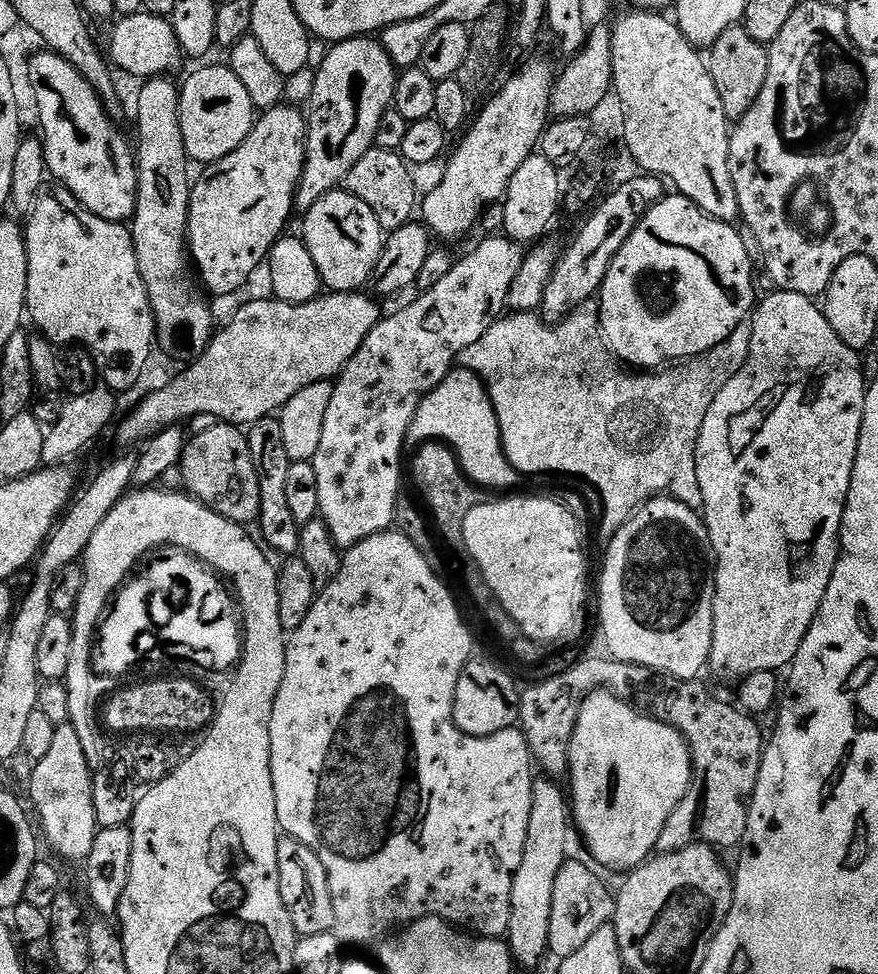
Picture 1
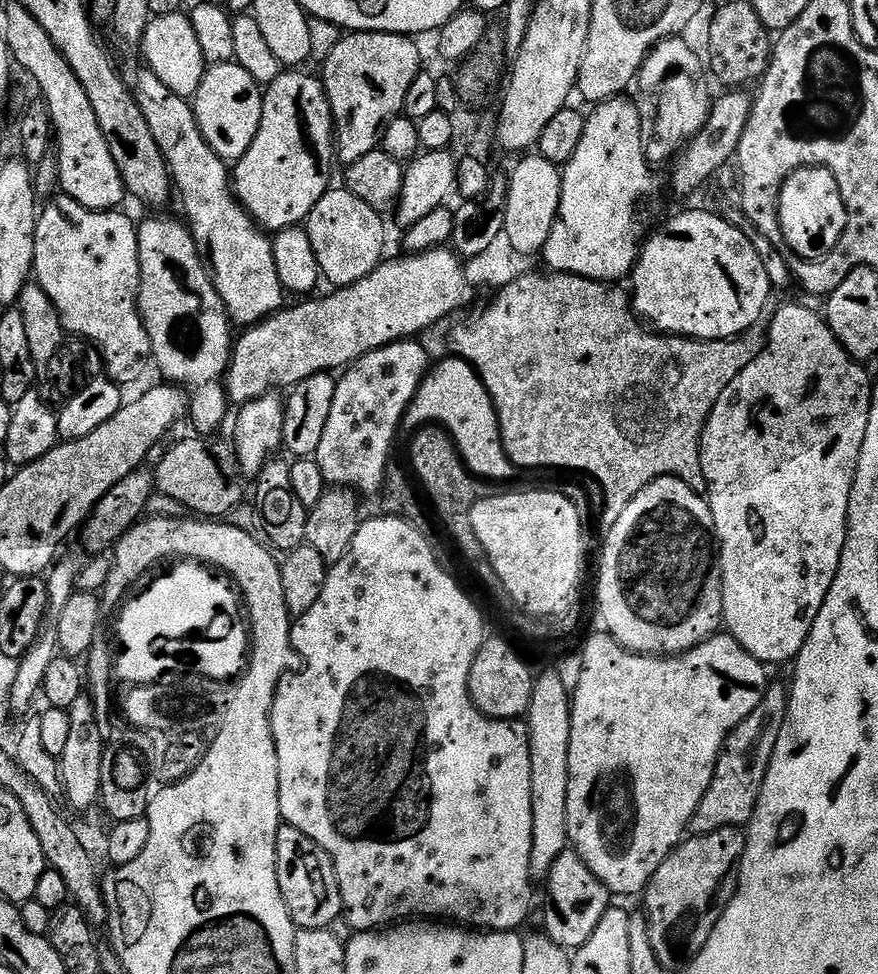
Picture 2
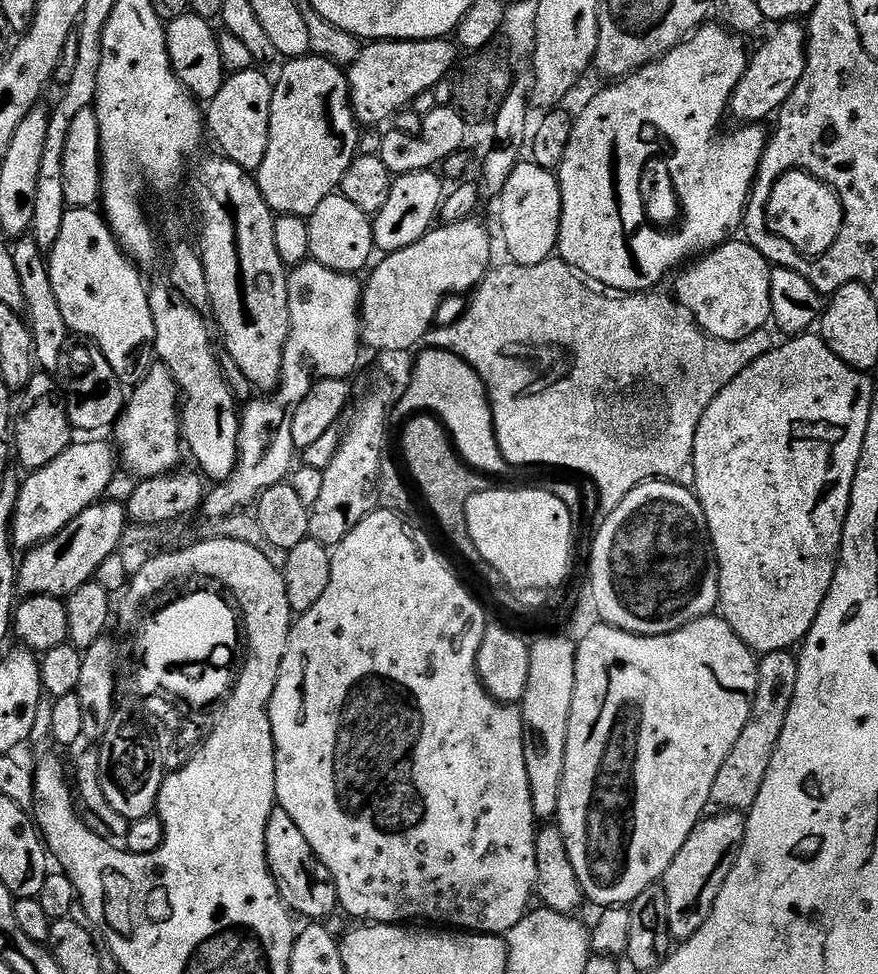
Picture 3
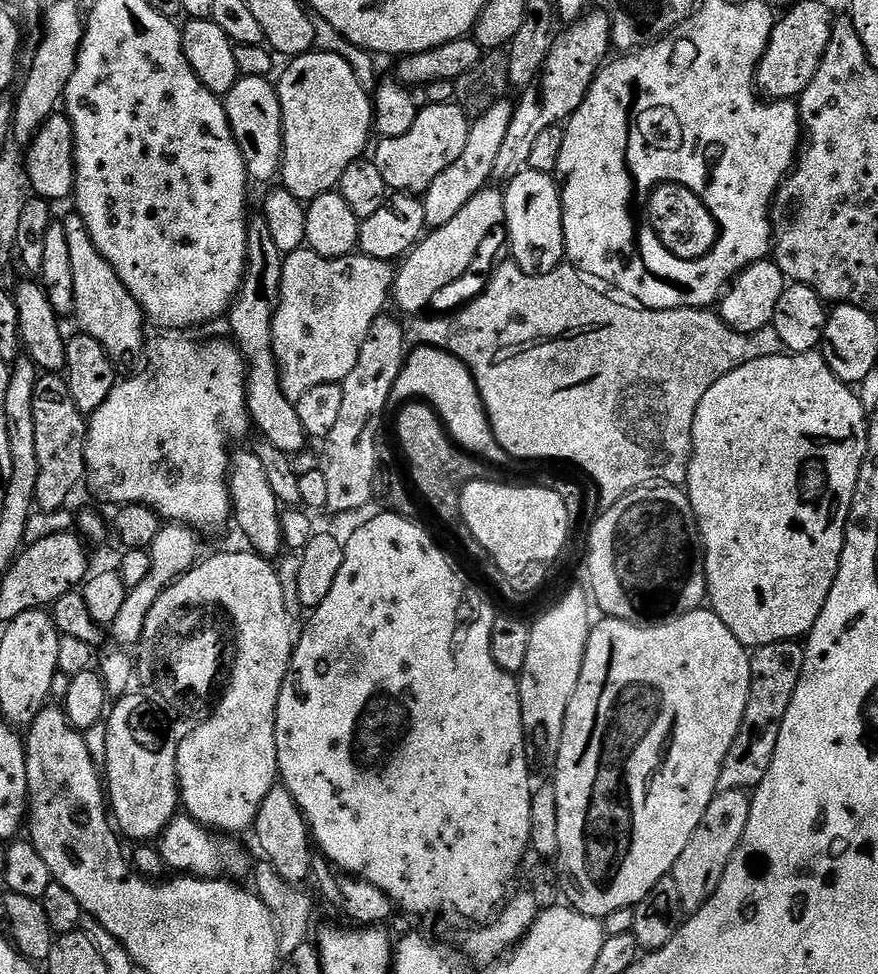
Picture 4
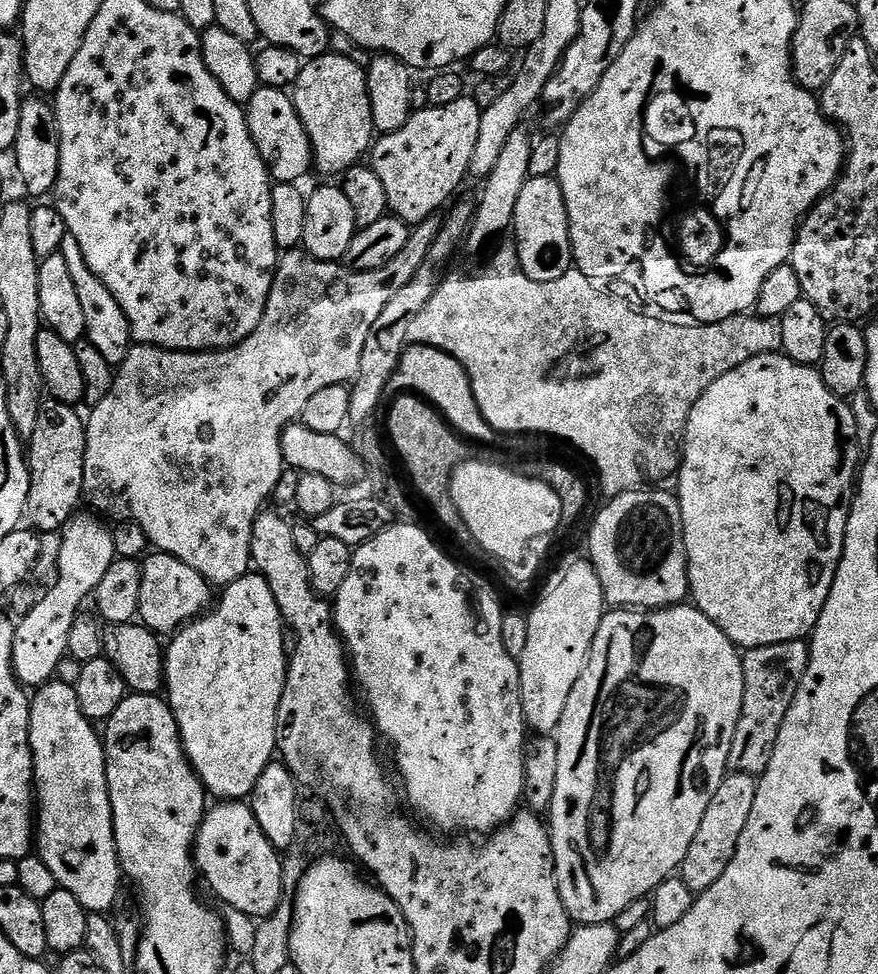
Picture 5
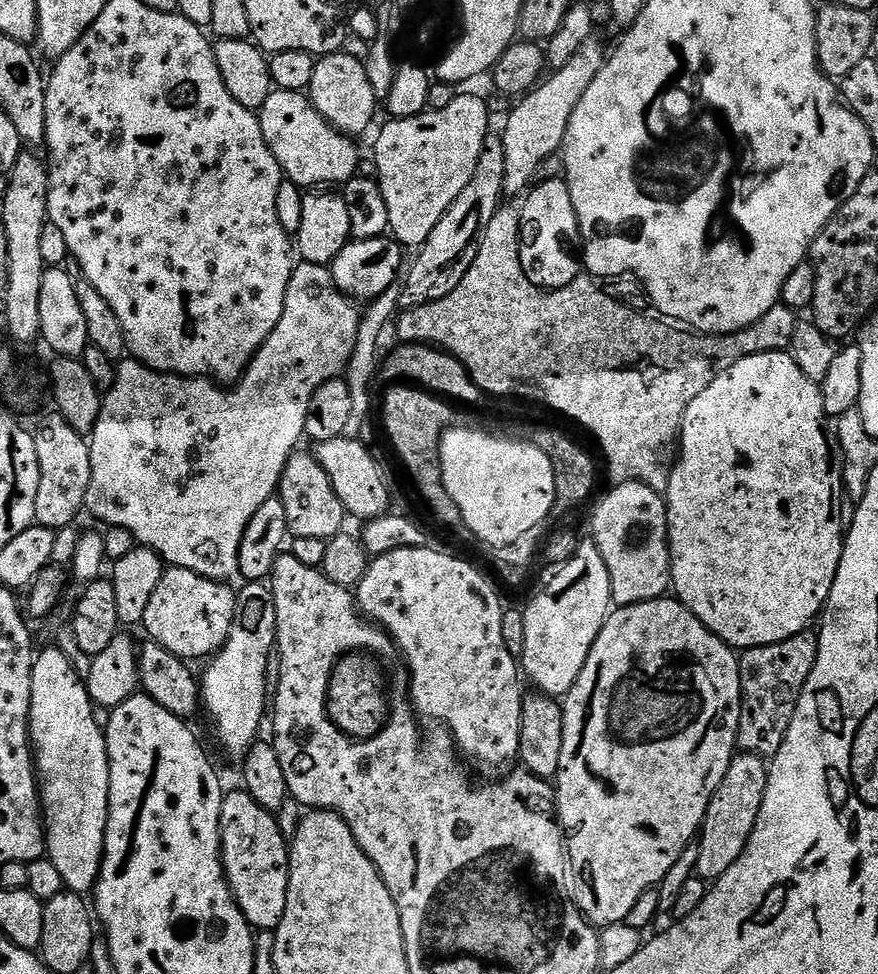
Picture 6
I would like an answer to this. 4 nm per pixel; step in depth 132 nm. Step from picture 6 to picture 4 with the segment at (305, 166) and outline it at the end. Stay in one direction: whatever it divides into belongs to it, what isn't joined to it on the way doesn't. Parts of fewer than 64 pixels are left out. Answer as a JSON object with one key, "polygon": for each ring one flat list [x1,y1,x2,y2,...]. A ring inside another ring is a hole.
{"polygon":[[241,76,228,91,224,109,234,138,242,150,249,177,253,181,277,179,284,163,284,126,276,84,263,76]]}

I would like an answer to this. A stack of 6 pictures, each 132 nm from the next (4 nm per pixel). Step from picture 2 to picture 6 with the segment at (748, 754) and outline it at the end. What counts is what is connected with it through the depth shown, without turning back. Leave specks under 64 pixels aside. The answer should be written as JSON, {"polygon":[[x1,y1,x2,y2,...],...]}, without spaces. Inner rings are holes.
{"polygon":[[805,630,799,632,794,638,786,638,786,642,774,642,770,646,745,648,739,653,740,725,736,735,736,747,740,752,749,752,765,758,771,758,778,754,778,750,786,738,786,730,790,730,790,722,794,718,798,698,806,686,806,678,810,678,810,670,814,670,814,662,818,658,819,649,820,642,817,633]]}

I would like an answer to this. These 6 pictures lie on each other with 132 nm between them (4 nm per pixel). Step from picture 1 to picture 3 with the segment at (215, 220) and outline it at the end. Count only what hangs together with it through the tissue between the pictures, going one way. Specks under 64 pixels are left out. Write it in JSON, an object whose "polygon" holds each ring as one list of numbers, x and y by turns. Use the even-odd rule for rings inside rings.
{"polygon":[[311,54,289,59,285,64,288,65,281,70,280,77,275,77,272,90,272,105,270,106,270,142,266,146,266,154,262,158,262,166,254,175,256,178,256,185,262,190,264,201,272,207,273,213,307,218,314,214,314,210,318,210,318,206,322,206,322,202,326,197,333,195,333,193,339,189,342,178,346,174,346,170,350,170,350,162,355,160,358,155,358,149,356,149,356,147,360,144,359,130,361,131,361,129,358,127,356,115,352,112,352,100,348,96,348,77,343,67,335,64,334,61,325,60,320,56,313,56]]}

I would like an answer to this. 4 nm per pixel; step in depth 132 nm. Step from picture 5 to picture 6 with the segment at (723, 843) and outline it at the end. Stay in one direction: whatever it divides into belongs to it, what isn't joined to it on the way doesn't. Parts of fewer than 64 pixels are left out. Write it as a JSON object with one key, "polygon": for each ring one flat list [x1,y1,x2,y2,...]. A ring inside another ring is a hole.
{"polygon":[[740,752,733,756,730,770,726,770,726,778,722,778,722,786,714,790,710,798,710,806,706,810,704,826,698,833,698,862,695,875,705,882,714,882,738,862,742,850,746,850,746,842,754,830,754,822,758,822,758,810,762,810,762,798,766,798,766,782,768,781,768,764,765,757,755,756,749,752]]}

